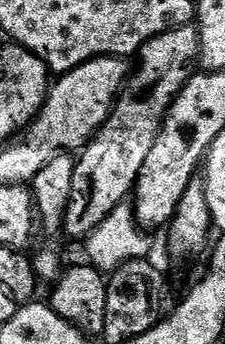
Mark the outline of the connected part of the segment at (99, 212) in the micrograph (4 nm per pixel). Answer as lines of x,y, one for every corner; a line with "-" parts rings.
197,25
181,26
175,30
164,32
160,36
152,36
143,44
136,58
138,67
133,67
128,81
118,99
106,118
105,124
98,129
89,146
81,151
80,157
74,163
74,191
70,197
70,203
66,205
64,219
65,233
72,237
85,240
90,233
109,216
116,207
127,201
128,195
138,184
138,177
148,160
148,152
156,144
156,136
162,130
162,121
170,110
170,105
176,100
176,96
188,84
188,80
196,72
200,62
200,36

